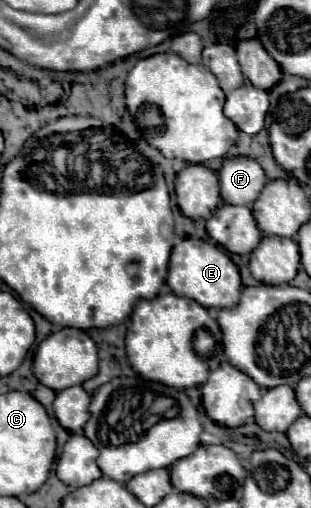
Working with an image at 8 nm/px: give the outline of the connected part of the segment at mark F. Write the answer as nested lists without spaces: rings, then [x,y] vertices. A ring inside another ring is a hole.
[[[246,156],[226,158],[218,172],[220,196],[226,204],[252,206],[266,184],[266,174],[262,166]]]

